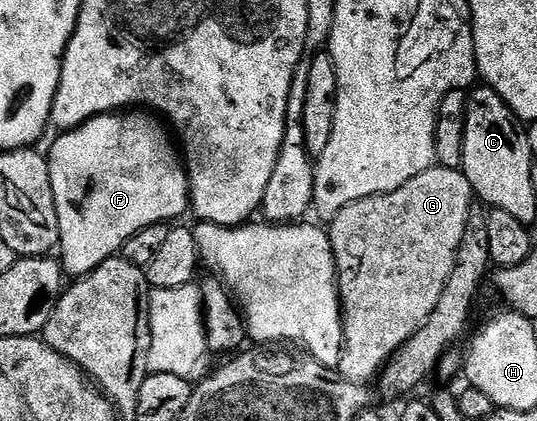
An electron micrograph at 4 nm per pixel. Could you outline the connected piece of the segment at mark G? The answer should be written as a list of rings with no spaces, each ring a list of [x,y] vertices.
[[[433,166],[425,169],[425,173],[417,173],[413,181],[405,181],[401,189],[393,189],[389,193],[381,193],[373,197],[365,197],[361,201],[353,201],[337,213],[335,219],[330,220],[329,234],[331,237],[331,248],[335,254],[335,278],[339,280],[339,305],[343,308],[343,352],[339,358],[338,372],[347,379],[352,379],[354,383],[364,385],[370,384],[370,379],[374,375],[378,376],[383,368],[387,366],[388,361],[394,357],[395,352],[405,345],[421,329],[421,325],[427,323],[429,313],[437,309],[437,301],[445,289],[445,281],[449,281],[449,273],[453,273],[455,264],[455,254],[461,245],[461,237],[465,237],[465,225],[473,213],[473,200],[475,199],[475,190],[471,187],[469,177],[465,177],[462,169],[457,167]]]

